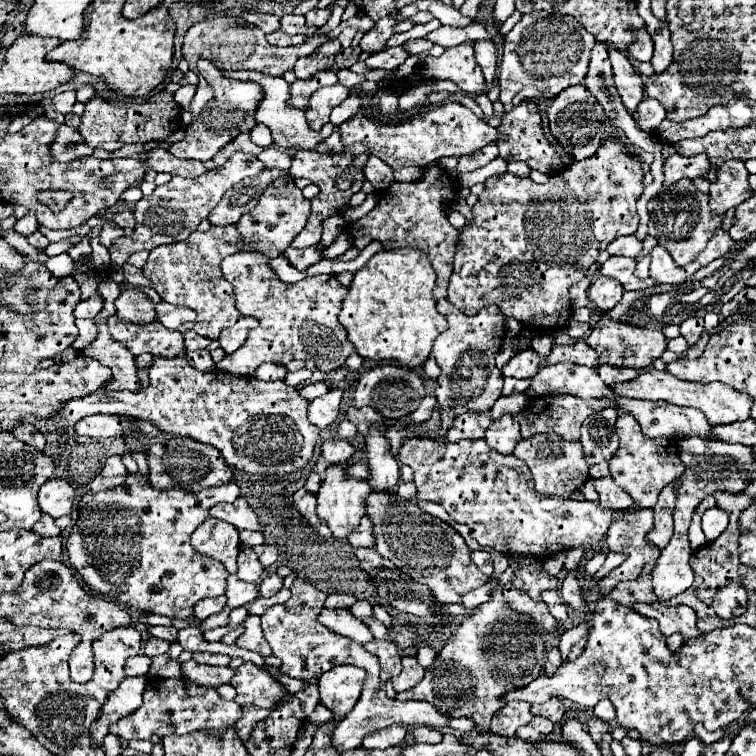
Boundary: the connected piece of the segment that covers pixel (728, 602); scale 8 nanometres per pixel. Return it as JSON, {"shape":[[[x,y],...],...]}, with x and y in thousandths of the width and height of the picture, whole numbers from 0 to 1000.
{"shape":[[[962,772],[946,787],[942,802],[956,820],[980,815],[988,807],[988,780],[980,772]]]}

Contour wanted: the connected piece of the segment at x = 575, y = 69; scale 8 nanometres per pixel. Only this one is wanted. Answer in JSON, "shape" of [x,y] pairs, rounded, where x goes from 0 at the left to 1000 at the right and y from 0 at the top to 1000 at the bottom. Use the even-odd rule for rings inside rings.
{"shape":[[[724,16],[692,19],[692,24],[665,53],[665,77],[660,85],[660,132],[668,146],[679,143],[679,127],[700,111],[713,116],[718,130],[734,130],[747,116],[769,111],[776,101],[779,74],[787,56],[790,53],[784,45],[779,45],[758,21],[731,21]]]}

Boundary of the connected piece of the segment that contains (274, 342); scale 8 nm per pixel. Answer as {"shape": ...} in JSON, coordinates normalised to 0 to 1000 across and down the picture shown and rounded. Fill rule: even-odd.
{"shape":[[[313,333],[306,336],[295,344],[292,349],[295,365],[308,376],[311,386],[311,402],[319,418],[335,418],[343,423],[343,431],[329,439],[329,450],[316,460],[311,468],[298,471],[287,487],[311,497],[332,497],[348,479],[361,479],[361,481],[380,481],[385,476],[414,476],[419,489],[435,492],[456,481],[459,471],[470,466],[470,460],[459,450],[459,439],[454,429],[446,423],[454,392],[459,389],[459,381],[446,373],[443,365],[438,362],[422,362],[403,368],[393,376],[377,376],[366,368],[366,362],[353,352],[353,341],[343,333]]]}

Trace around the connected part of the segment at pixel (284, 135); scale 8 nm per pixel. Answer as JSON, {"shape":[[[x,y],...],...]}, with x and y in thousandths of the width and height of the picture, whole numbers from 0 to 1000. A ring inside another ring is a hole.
{"shape":[[[313,93],[313,94],[298,94],[300,103],[311,106],[332,106],[332,108],[340,108],[348,114],[348,140],[340,143],[337,148],[337,156],[340,161],[356,167],[358,177],[361,177],[361,188],[372,196],[403,196],[403,198],[414,198],[422,188],[427,188],[438,175],[440,175],[440,164],[430,164],[425,169],[425,175],[414,175],[409,167],[406,167],[406,159],[403,159],[403,151],[398,146],[390,146],[390,143],[382,143],[377,135],[382,130],[382,111],[374,106],[374,103],[366,103],[366,101],[353,101],[353,98],[345,98],[345,95],[332,93]]]}

